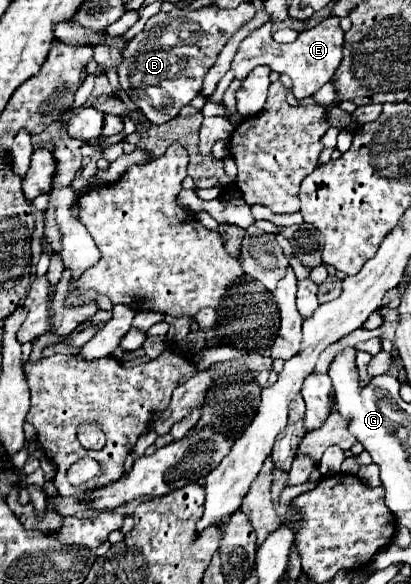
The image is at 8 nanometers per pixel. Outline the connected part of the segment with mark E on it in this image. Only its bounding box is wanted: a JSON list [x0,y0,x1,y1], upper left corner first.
[229,18,345,100]

